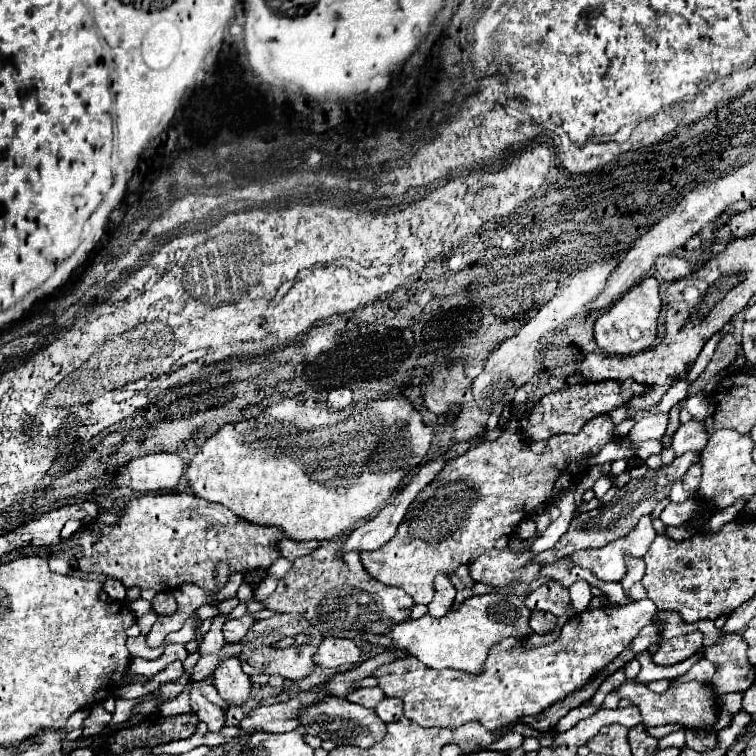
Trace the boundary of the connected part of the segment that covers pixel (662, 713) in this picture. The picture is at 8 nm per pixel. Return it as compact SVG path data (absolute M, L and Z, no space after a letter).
M631 678L631 680L625 680L625 684L621 688L617 688L615 692L621 700L627 698L633 706L637 706L641 710L645 726L677 724L677 726L687 728L687 730L711 730L717 716L719 716L719 710L721 710L719 704L717 704L715 694L711 690L707 690L707 684L703 684L703 682L677 684L677 686L671 686L663 694L655 694L645 684Z

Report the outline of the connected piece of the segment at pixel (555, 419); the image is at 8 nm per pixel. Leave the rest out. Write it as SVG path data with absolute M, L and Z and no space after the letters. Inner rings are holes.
M633 378L627 380L601 380L601 382L585 382L575 384L565 390L557 390L547 394L537 406L525 412L521 418L521 428L525 430L523 438L529 440L547 440L553 434L575 434L579 432L593 416L611 412L619 406L625 406L633 396L643 396L649 392L647 384L639 384Z

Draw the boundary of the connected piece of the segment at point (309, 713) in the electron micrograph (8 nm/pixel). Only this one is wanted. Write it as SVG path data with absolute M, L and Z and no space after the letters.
M325 700L323 704L313 704L303 710L301 726L307 734L315 734L321 740L331 740L335 744L351 744L359 748L371 748L383 740L387 734L385 722L379 720L377 712L371 708L363 708L361 704L353 704L349 700Z

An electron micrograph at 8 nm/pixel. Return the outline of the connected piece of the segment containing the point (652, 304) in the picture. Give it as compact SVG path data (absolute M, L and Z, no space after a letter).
M649 276L627 296L623 296L609 312L601 314L595 322L595 340L599 348L609 356L631 356L647 350L657 340L657 318L661 312L661 296L659 296L659 282Z

